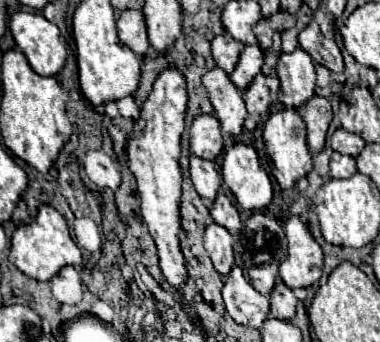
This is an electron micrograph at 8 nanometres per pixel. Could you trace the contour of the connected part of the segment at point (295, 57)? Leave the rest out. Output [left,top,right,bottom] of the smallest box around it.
[276,47,316,109]

